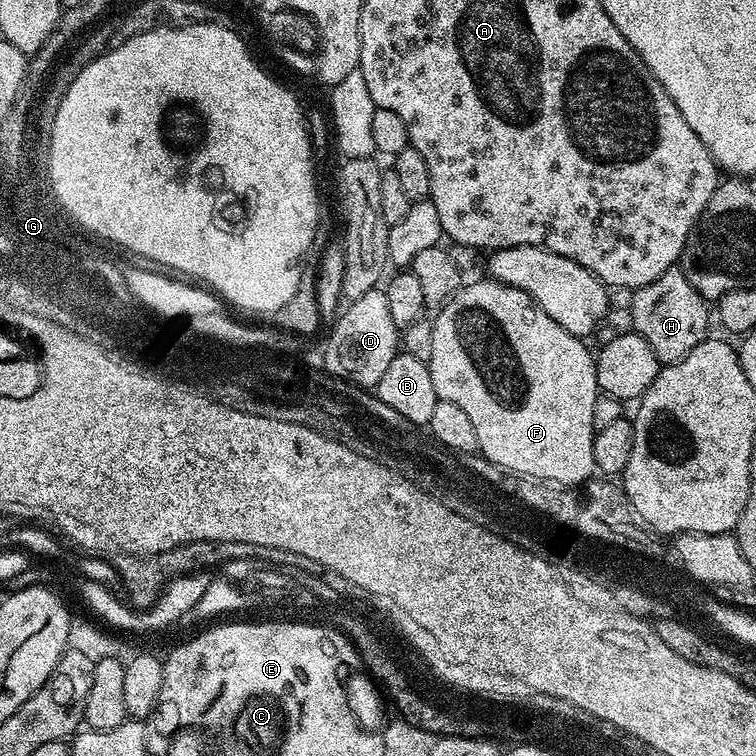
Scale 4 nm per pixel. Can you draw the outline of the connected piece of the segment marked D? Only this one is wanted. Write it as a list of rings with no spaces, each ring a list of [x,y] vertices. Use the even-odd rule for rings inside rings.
[[[383,290],[362,294],[362,298],[351,301],[347,307],[337,318],[328,336],[322,364],[329,376],[368,390],[380,381],[382,374],[386,374],[390,362],[394,362],[402,336],[390,319],[390,309]]]

